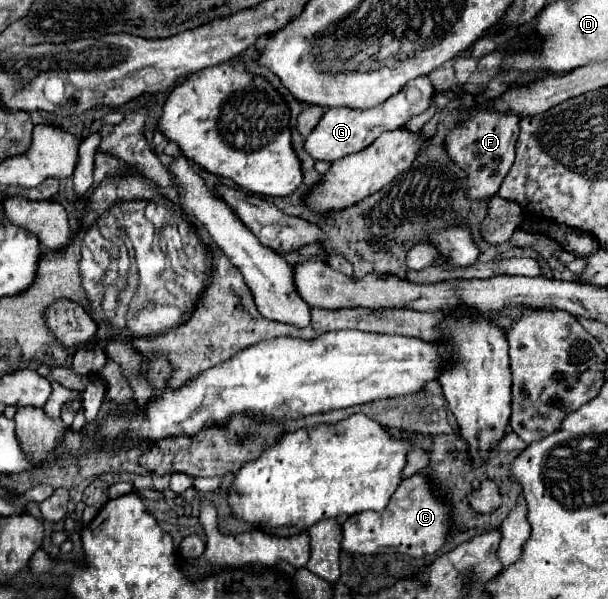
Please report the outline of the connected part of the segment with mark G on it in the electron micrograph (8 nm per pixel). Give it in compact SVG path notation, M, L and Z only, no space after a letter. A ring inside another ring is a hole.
M427 76L415 78L401 92L397 92L397 96L393 96L391 100L387 100L381 106L375 106L371 110L353 110L353 108L325 110L325 114L321 116L315 130L305 138L303 148L313 160L327 160L327 162L339 160L347 154L355 154L355 152L365 150L367 146L371 146L379 138L379 134L399 128L411 116L423 114L429 108L429 104L431 104L429 78Z

